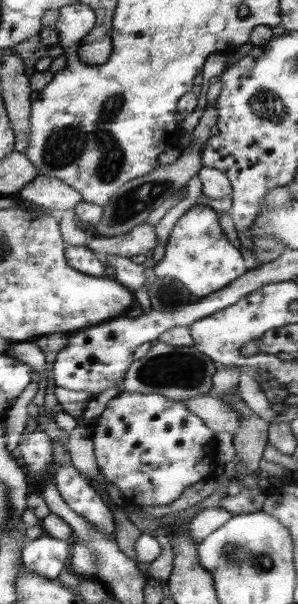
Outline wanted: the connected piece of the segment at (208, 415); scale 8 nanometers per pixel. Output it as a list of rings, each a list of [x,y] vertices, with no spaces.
[[[210,391],[182,403],[186,404],[194,415],[200,416],[210,429],[214,429],[214,434],[226,432],[234,435],[240,426],[238,411],[232,411],[228,403]]]

